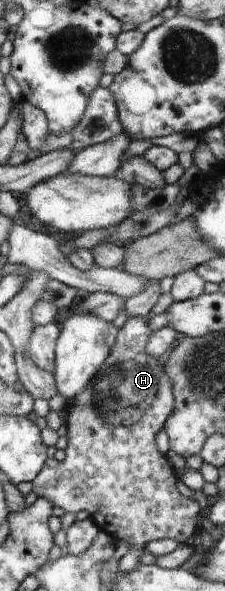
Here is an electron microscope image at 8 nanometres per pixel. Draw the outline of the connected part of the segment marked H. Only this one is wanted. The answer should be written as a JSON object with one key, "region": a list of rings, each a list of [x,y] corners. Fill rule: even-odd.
{"region":[[[138,316],[128,318],[124,326],[118,329],[111,354],[98,368],[93,382],[88,382],[88,386],[69,401],[72,410],[65,422],[68,428],[66,458],[62,462],[48,459],[32,482],[37,497],[46,498],[50,504],[62,508],[66,513],[77,514],[85,510],[99,531],[106,532],[115,541],[125,540],[130,543],[131,547],[120,560],[120,572],[130,572],[140,566],[140,558],[148,542],[170,538],[178,540],[180,546],[191,543],[202,520],[202,509],[198,502],[179,494],[176,487],[178,479],[166,456],[156,447],[156,434],[164,429],[176,402],[172,380],[166,374],[166,368],[158,358],[146,352],[151,334],[148,321]]]}

